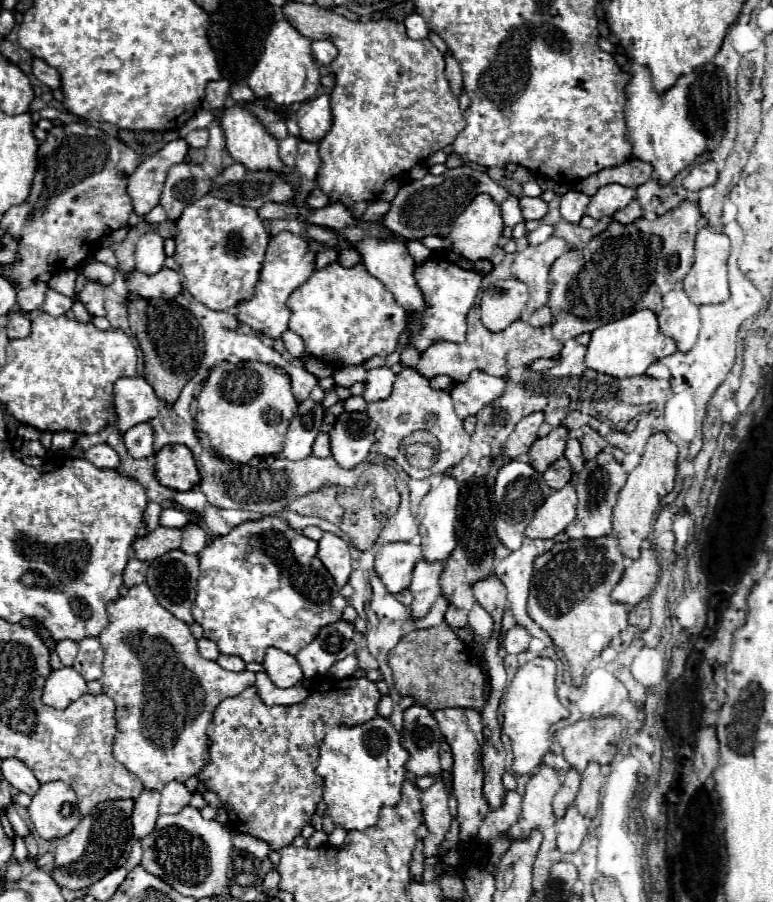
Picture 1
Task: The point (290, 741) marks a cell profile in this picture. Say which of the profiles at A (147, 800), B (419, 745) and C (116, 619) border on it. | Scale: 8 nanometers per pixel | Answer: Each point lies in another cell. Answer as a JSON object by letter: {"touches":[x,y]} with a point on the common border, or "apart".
{"A":"apart","B":"apart","C":{"touches":[211,721]}}

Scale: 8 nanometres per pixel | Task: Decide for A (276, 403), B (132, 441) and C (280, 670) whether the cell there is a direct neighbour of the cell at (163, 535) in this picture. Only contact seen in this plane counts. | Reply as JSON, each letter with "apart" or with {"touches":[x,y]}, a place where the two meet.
{"A":"apart","B":"apart","C":"apart"}

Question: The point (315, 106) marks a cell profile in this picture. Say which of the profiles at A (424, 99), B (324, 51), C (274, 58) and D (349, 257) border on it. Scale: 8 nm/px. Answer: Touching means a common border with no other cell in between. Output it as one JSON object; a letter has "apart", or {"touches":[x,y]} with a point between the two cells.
{"A":{"touches":[331,117]},"B":"apart","C":{"touches":[310,98]},"D":"apart"}

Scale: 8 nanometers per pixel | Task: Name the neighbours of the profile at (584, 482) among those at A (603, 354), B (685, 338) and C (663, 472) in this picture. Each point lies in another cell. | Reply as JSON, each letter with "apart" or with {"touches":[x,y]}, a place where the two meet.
{"A":"apart","B":"apart","C":{"touches":[614,506]}}

